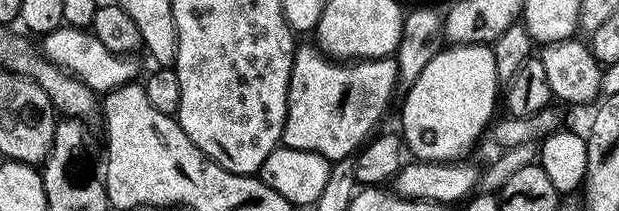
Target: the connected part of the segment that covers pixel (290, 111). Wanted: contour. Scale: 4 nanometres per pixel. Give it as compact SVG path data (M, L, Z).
M299 46L294 53L288 85L286 124L282 130L281 146L320 153L331 161L353 156L375 134L374 126L385 117L397 87L398 65L393 58L335 61L323 55L317 46Z

